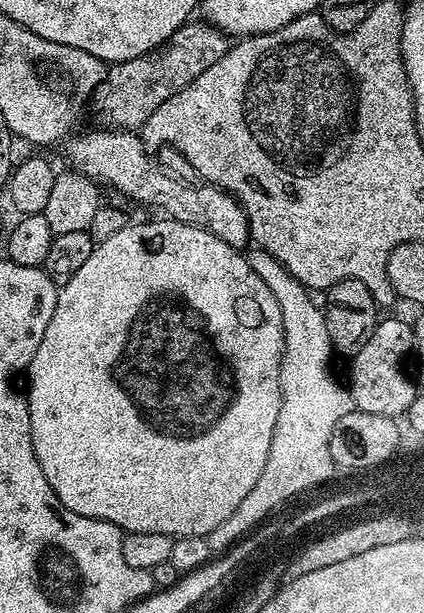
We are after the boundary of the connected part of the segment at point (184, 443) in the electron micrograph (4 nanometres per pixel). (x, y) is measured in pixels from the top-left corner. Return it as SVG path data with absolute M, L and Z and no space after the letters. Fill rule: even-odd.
M160 218L150 223L130 222L119 229L119 233L107 237L107 241L96 244L75 277L60 284L51 325L47 325L47 333L43 333L43 341L27 372L31 437L47 485L51 485L61 506L71 509L71 513L114 523L125 533L206 536L239 509L239 501L255 489L259 473L263 473L263 465L267 465L281 404L281 354L285 352L283 313L279 313L279 301L275 301L271 289L263 285L259 273L251 269L248 258L238 248L227 245L227 241L202 227Z

